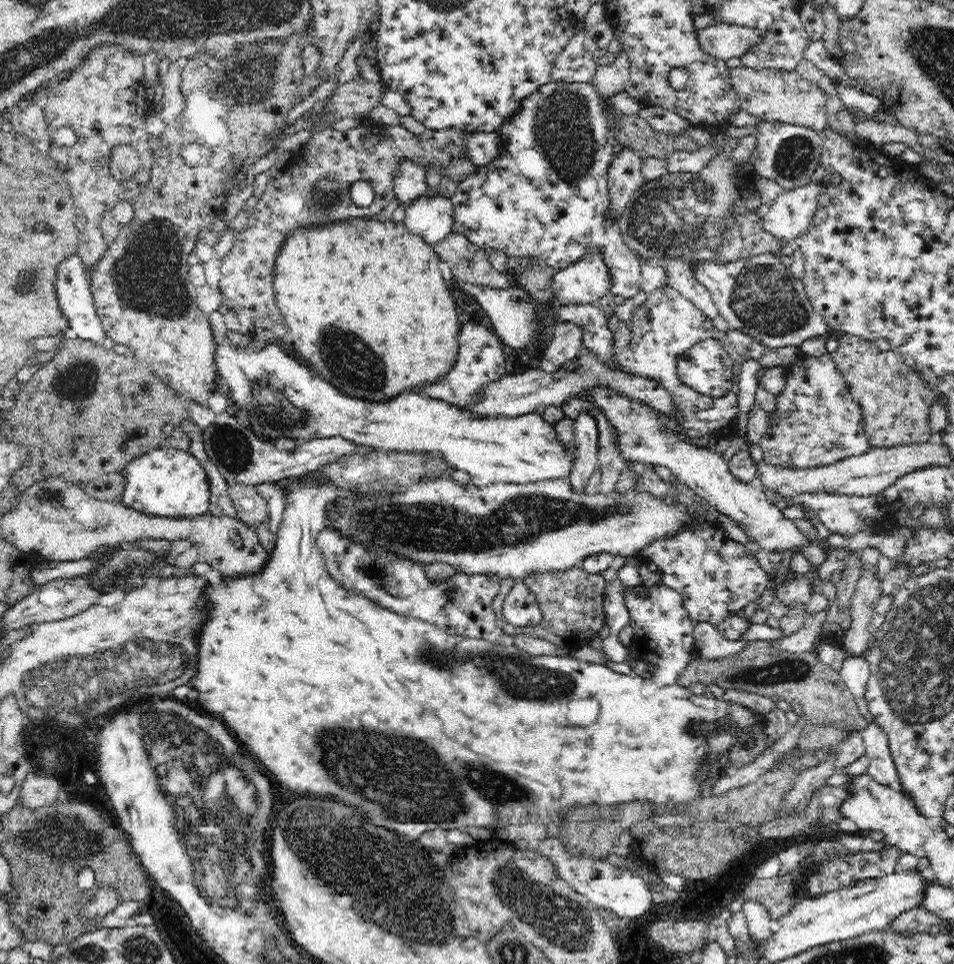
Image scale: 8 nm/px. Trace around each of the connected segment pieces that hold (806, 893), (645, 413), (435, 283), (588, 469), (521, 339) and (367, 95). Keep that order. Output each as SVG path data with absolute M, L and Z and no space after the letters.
M810 845L792 846L776 854L780 861L779 876L791 876L795 884L794 903L802 900L820 899L826 894L854 889L856 884L868 879L882 878L896 872L902 850L898 846L890 846L881 850L849 850L838 852L834 846L825 850L824 858L814 860L814 852Z
M601 390L594 392L594 400L602 408L612 427L618 430L621 454L628 461L646 465L664 465L679 482L686 484L690 490L706 499L716 510L730 516L749 538L769 554L792 554L804 556L804 550L812 546L800 528L791 518L784 515L773 502L765 489L758 483L748 483L736 477L730 469L730 463L710 448L690 445L677 437L676 431L669 426L657 412L638 403L636 399L616 396L608 398Z
M352 220L341 224L332 224L326 228L314 228L314 230L298 230L292 234L282 248L277 261L277 274L274 280L277 307L284 313L287 320L287 329L292 333L293 344L296 352L310 364L310 368L316 376L322 376L328 384L337 388L342 394L356 400L372 402L374 405L384 405L390 400L396 400L404 394L423 391L428 386L434 386L455 368L458 362L460 350L460 312L456 308L456 300L450 291L449 282L444 280L440 272L439 257L435 253L434 246L426 243L418 236L414 236L403 223L391 221L380 222L375 220Z
M580 408L573 422L573 433L578 445L578 462L569 482L574 485L574 489L582 491L598 464L600 427L596 414L588 408Z
M458 284L461 290L470 293L478 300L481 308L489 316L493 327L501 340L513 348L524 348L537 331L537 322L533 320L535 310L531 300L527 298L525 292L512 286L508 289L492 289L486 286L474 286L472 284Z
M360 78L338 86L325 106L326 111L336 110L338 118L362 116L382 106L388 90L384 82L368 82Z

